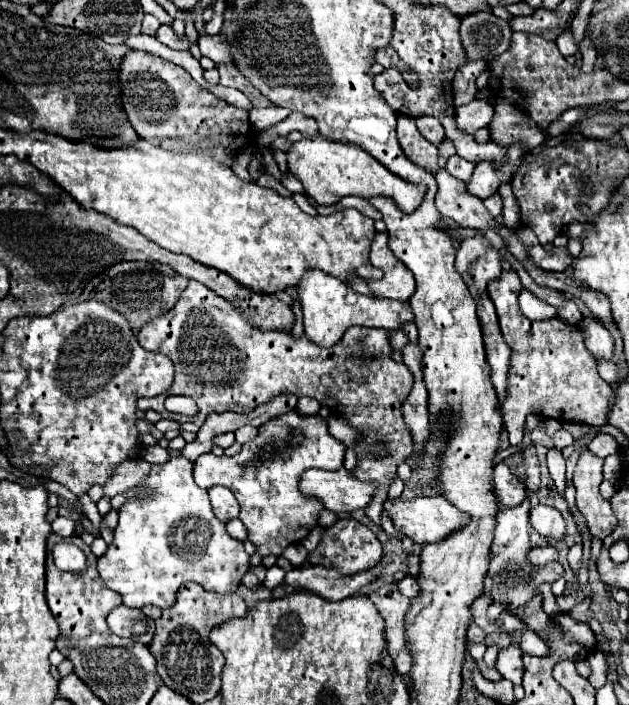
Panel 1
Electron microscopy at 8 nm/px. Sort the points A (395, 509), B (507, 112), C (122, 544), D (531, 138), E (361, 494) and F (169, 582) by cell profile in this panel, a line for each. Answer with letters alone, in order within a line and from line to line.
A
B D
C F
E

